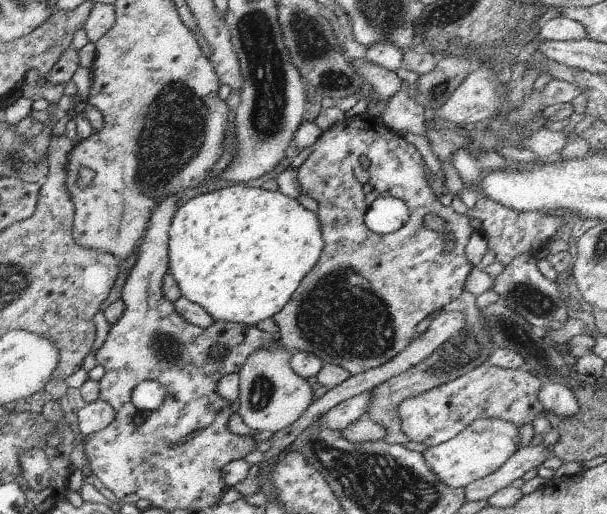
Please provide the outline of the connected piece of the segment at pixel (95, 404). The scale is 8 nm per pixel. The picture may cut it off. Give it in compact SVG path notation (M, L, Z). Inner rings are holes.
M104 399L86 403L83 408L77 412L78 430L81 430L81 436L85 437L90 433L97 433L104 430L115 417L115 410L111 404Z

